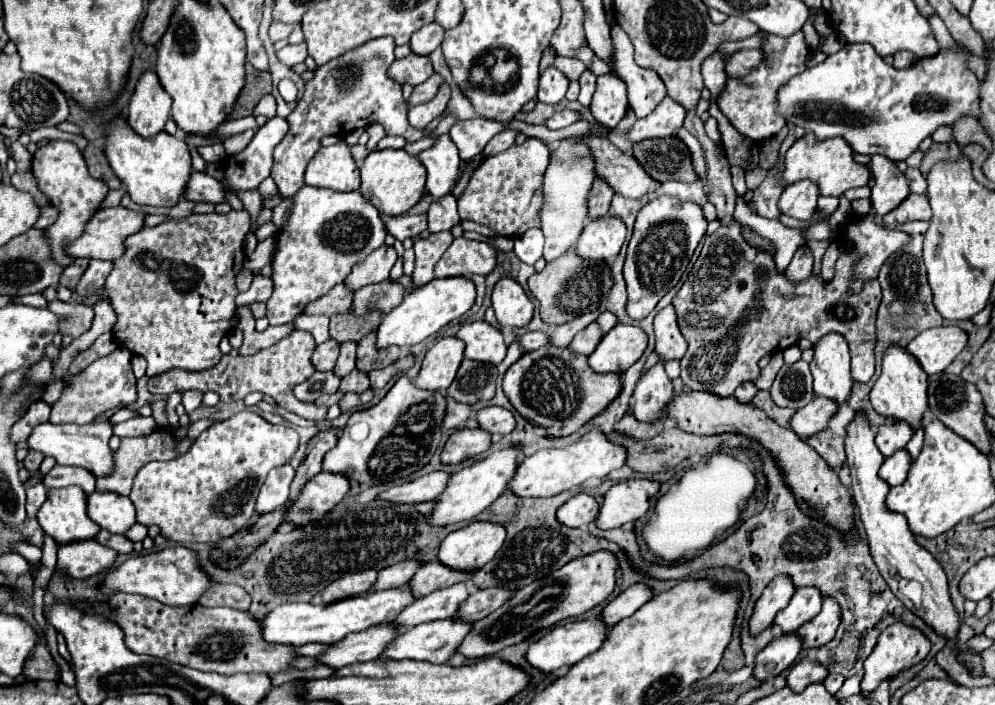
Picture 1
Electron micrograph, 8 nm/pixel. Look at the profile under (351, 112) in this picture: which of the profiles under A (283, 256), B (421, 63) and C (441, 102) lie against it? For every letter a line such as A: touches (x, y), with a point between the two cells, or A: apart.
A: touches (299, 190)
B: touches (390, 77)
C: touches (410, 123)

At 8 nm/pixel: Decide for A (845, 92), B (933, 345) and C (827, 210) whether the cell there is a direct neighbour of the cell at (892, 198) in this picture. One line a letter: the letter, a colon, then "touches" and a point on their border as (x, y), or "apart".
A: touches (884, 156)
B: apart
C: apart

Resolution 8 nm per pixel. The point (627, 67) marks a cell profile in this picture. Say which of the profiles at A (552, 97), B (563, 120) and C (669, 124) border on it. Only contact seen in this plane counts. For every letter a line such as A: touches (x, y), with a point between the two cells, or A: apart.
A: apart
B: apart
C: touches (654, 109)

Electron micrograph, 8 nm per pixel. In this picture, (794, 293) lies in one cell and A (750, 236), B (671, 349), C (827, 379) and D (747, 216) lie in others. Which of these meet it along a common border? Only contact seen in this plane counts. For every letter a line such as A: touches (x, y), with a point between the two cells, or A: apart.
A: touches (753, 247)
B: touches (680, 330)
C: touches (847, 347)
D: touches (776, 267)

